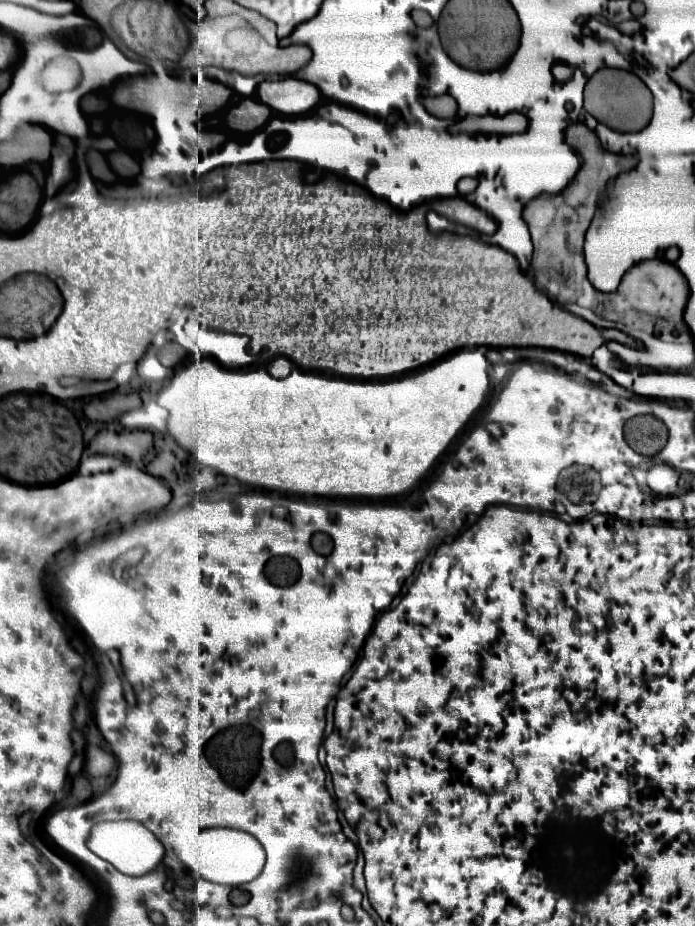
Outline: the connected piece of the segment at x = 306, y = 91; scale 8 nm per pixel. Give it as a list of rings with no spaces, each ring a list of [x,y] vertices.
[[[283,78],[277,82],[265,80],[257,86],[257,94],[263,104],[289,116],[309,112],[321,98],[317,86],[299,78]]]

